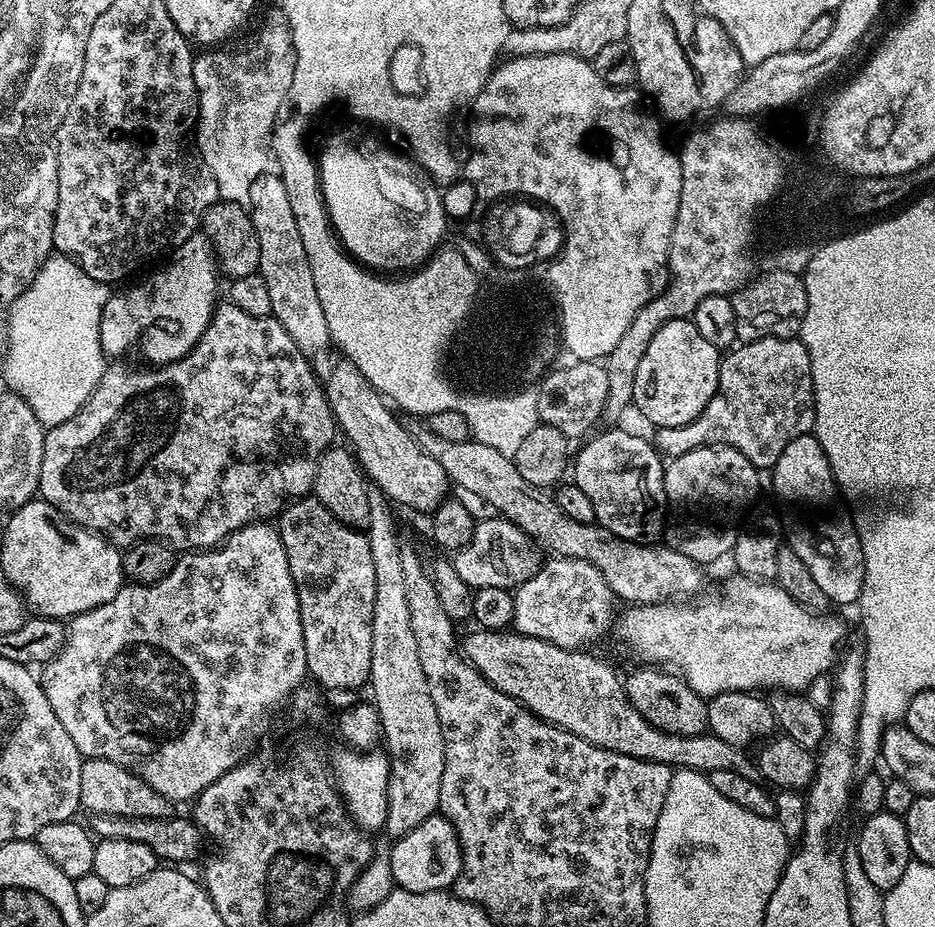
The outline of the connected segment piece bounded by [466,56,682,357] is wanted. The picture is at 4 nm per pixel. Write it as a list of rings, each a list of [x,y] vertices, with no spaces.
[[[512,56],[510,58],[510,66],[505,66],[501,63],[499,67],[502,70],[502,78],[494,80],[494,90],[487,90],[481,96],[480,104],[476,106],[476,118],[472,123],[469,123],[466,128],[466,134],[474,134],[472,140],[484,142],[486,150],[500,154],[502,158],[506,158],[508,164],[518,164],[518,172],[522,174],[522,198],[531,198],[533,201],[539,202],[541,205],[549,204],[553,208],[555,215],[566,224],[568,233],[571,236],[568,239],[568,254],[566,259],[566,266],[562,269],[553,269],[552,281],[555,285],[556,292],[559,293],[560,305],[564,311],[564,329],[565,335],[568,337],[568,344],[576,349],[580,355],[595,356],[603,353],[608,357],[610,350],[614,350],[614,346],[618,346],[618,342],[622,339],[622,334],[626,334],[626,326],[630,326],[630,322],[634,322],[634,314],[638,314],[638,310],[642,310],[642,306],[646,306],[646,302],[650,302],[655,296],[661,292],[663,288],[668,285],[668,254],[672,251],[672,231],[674,230],[674,222],[678,214],[678,206],[682,198],[682,166],[680,165],[680,157],[675,151],[671,152],[670,149],[664,148],[664,144],[660,141],[660,132],[656,128],[651,128],[648,125],[648,120],[642,113],[636,112],[636,91],[635,87],[631,88],[615,88],[609,84],[604,83],[603,78],[592,69],[591,63],[587,59],[578,56]]]

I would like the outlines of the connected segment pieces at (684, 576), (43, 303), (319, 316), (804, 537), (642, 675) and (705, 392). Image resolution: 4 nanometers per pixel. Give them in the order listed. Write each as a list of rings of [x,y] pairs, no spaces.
[[[412,418],[409,421],[406,427],[418,446],[423,452],[430,454],[430,458],[434,458],[438,466],[442,466],[456,488],[471,490],[486,498],[499,515],[505,520],[516,521],[533,541],[541,545],[549,544],[556,551],[553,553],[557,557],[569,556],[593,564],[606,578],[612,592],[625,605],[663,604],[673,598],[692,598],[697,595],[695,592],[704,580],[700,573],[703,572],[701,565],[686,558],[686,554],[678,549],[664,542],[630,542],[610,534],[610,530],[601,528],[597,523],[574,522],[574,518],[566,518],[566,514],[562,514],[555,495],[549,489],[534,486],[534,482],[526,482],[526,478],[518,474],[513,457],[503,456],[501,452],[494,450],[494,446],[486,446],[471,438],[466,441],[447,441],[432,433],[419,419]]]
[[[59,254],[49,256],[48,261],[37,270],[36,277],[28,283],[28,289],[20,295],[24,299],[24,352],[16,352],[16,360],[24,360],[24,368],[34,368],[36,396],[34,396],[32,410],[34,410],[34,414],[38,414],[40,423],[48,428],[53,428],[70,418],[74,418],[74,414],[78,414],[78,410],[88,401],[90,394],[94,394],[98,382],[104,377],[106,371],[106,363],[104,364],[106,353],[104,347],[100,344],[100,319],[102,318],[102,310],[106,306],[109,295],[109,285],[90,278],[90,274],[83,272],[72,257],[61,256]]]
[[[263,172],[254,178],[254,186],[250,186],[250,211],[260,246],[259,274],[266,278],[266,286],[270,290],[272,315],[282,322],[282,326],[286,326],[286,334],[294,338],[304,356],[317,358],[330,348],[332,335],[326,326],[326,314],[322,314],[322,302],[318,302],[314,270],[310,270],[310,262],[306,258],[306,246],[302,244],[302,234],[298,232],[298,222],[290,206],[290,194],[286,194],[284,176],[275,176],[274,172]]]
[[[815,434],[794,438],[794,442],[790,442],[790,446],[786,446],[786,450],[782,450],[778,462],[770,469],[770,476],[772,476],[772,488],[776,491],[781,506],[784,507],[785,517],[783,516],[783,519],[786,521],[787,547],[792,548],[794,554],[798,554],[798,558],[802,558],[802,562],[806,562],[806,566],[810,566],[810,574],[814,574],[818,586],[822,586],[823,592],[828,595],[828,599],[833,605],[855,605],[860,599],[864,585],[862,546],[856,533],[856,526],[852,523],[852,517],[842,503],[836,479],[830,470],[830,462]]]
[[[640,666],[637,672],[623,677],[625,693],[629,702],[633,704],[634,710],[638,710],[641,717],[648,723],[652,723],[658,730],[669,732],[672,735],[698,735],[708,728],[708,706],[705,697],[699,696],[689,684],[684,681],[683,676],[672,670],[661,670],[656,666]]]
[[[691,319],[671,320],[650,338],[638,374],[634,374],[635,411],[640,411],[652,426],[686,426],[706,410],[710,398],[720,387],[721,349],[715,348],[698,330]]]

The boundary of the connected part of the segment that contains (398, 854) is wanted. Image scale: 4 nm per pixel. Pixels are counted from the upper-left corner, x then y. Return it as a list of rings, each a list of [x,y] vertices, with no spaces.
[[[435,815],[418,822],[414,830],[405,832],[391,845],[390,866],[395,887],[406,892],[442,892],[451,889],[464,865],[464,851],[452,823]]]

